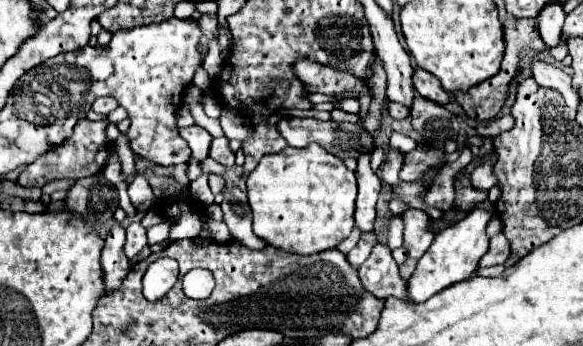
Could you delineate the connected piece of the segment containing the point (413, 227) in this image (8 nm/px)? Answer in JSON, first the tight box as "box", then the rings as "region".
{"box":[400,209,434,279],"region":[[[406,209],[404,211],[404,249],[408,253],[408,259],[400,265],[400,277],[408,279],[418,259],[424,255],[424,251],[432,245],[434,233],[430,231],[430,217],[420,209]]]}

